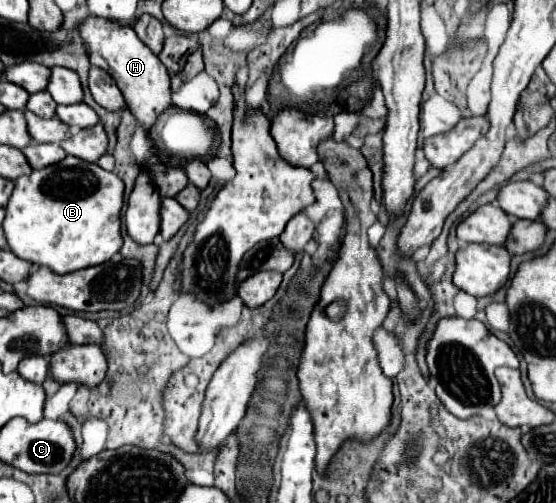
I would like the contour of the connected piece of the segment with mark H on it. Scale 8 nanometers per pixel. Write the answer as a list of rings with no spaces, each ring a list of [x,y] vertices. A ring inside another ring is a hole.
[[[86,18],[80,24],[80,34],[84,38],[84,42],[88,44],[88,52],[90,52],[90,62],[96,68],[102,68],[104,72],[108,72],[116,86],[120,88],[128,110],[132,112],[132,116],[142,122],[144,130],[146,130],[146,138],[150,142],[150,154],[156,156],[156,148],[154,148],[154,140],[150,138],[150,128],[154,126],[158,114],[162,114],[164,110],[172,108],[172,90],[170,90],[170,76],[164,68],[164,64],[160,62],[160,58],[136,36],[136,32],[132,28],[124,28],[114,20],[108,18]]]

